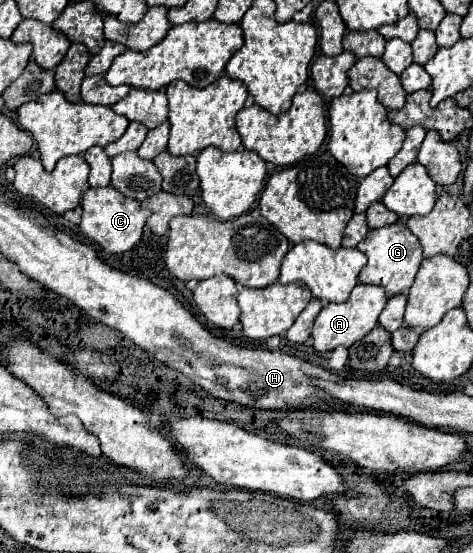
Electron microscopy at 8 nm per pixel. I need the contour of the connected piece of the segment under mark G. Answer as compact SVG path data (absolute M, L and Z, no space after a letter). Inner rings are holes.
M400 220L396 224L370 230L368 236L356 248L360 252L364 252L368 258L368 264L360 272L360 282L384 286L388 296L396 296L396 294L402 294L404 290L408 290L414 282L414 276L416 276L422 260L424 260L418 238Z

